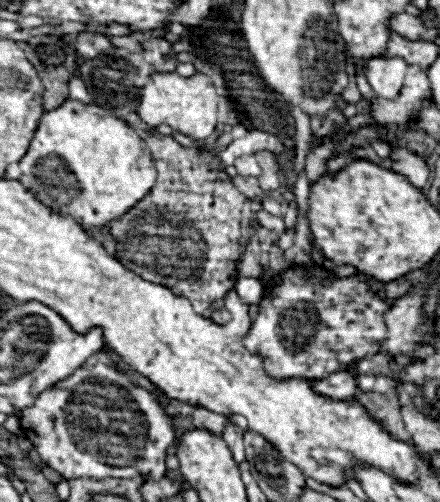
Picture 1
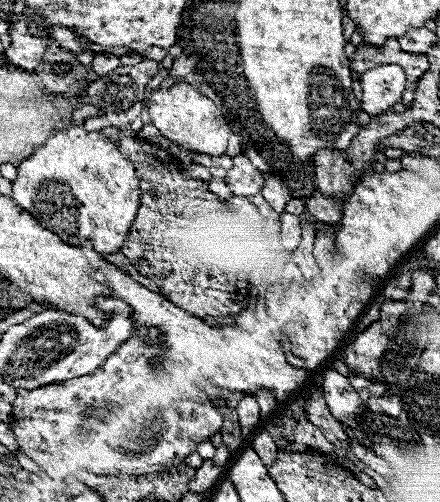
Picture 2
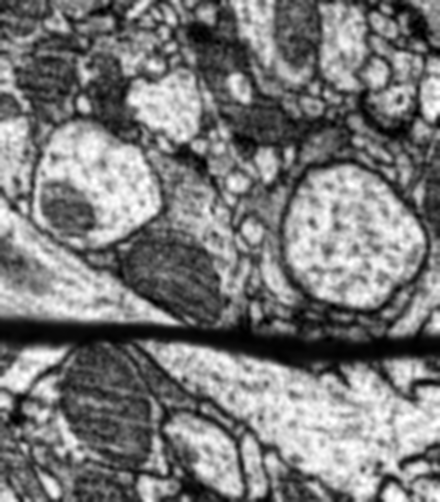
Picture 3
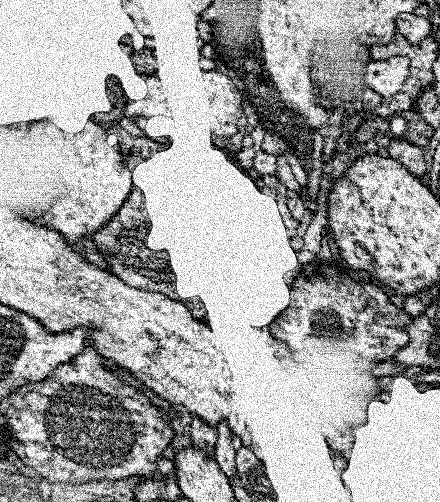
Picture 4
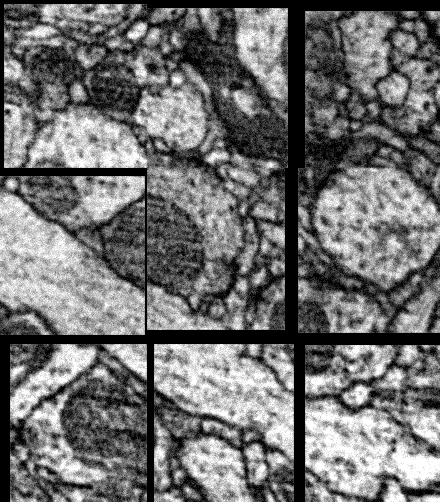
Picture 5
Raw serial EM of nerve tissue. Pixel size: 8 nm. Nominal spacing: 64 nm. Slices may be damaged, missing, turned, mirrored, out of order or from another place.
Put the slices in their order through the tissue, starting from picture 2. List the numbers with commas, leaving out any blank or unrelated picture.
2, 4, 1, 5, 3

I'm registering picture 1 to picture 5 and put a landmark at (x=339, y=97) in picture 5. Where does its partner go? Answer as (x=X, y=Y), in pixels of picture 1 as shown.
(x=332, y=80)

